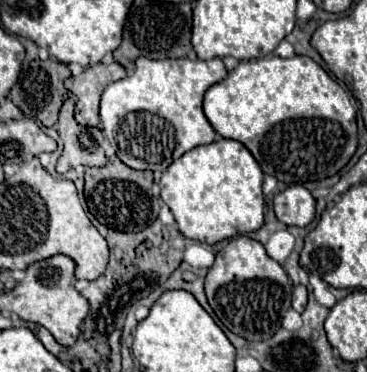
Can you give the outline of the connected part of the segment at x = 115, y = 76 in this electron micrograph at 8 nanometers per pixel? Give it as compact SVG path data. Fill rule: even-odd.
M97 63L87 67L79 77L69 77L65 87L77 97L75 119L83 127L95 127L99 123L99 99L103 89L125 77L125 69L119 63Z

